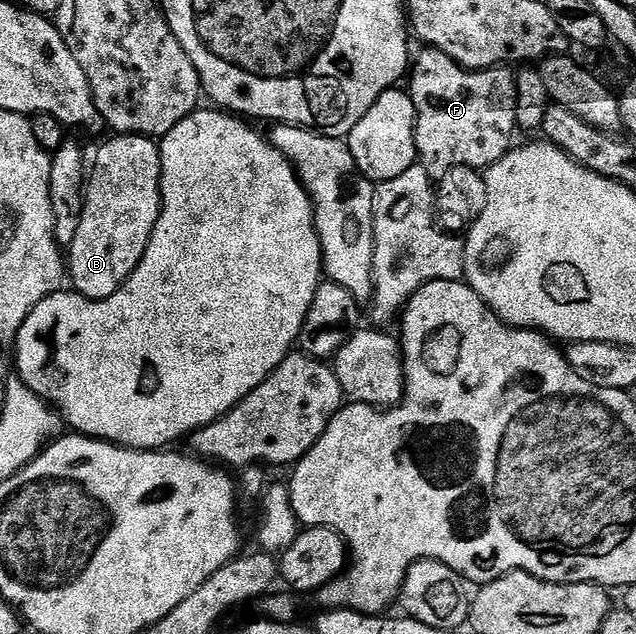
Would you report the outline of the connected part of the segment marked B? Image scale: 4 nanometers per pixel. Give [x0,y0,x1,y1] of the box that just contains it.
[67,134,160,302]

